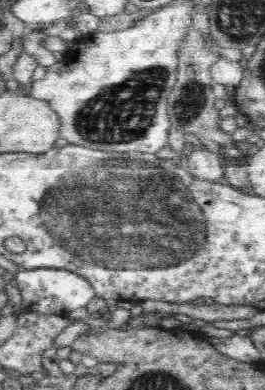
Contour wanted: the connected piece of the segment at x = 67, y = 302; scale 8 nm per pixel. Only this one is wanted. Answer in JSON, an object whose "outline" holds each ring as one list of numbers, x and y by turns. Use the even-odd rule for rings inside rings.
{"outline":[[37,268,19,269,16,285,22,294,21,313,35,312,41,315,57,315,63,318,76,309,86,307,96,297,94,286,79,273,67,269]]}

